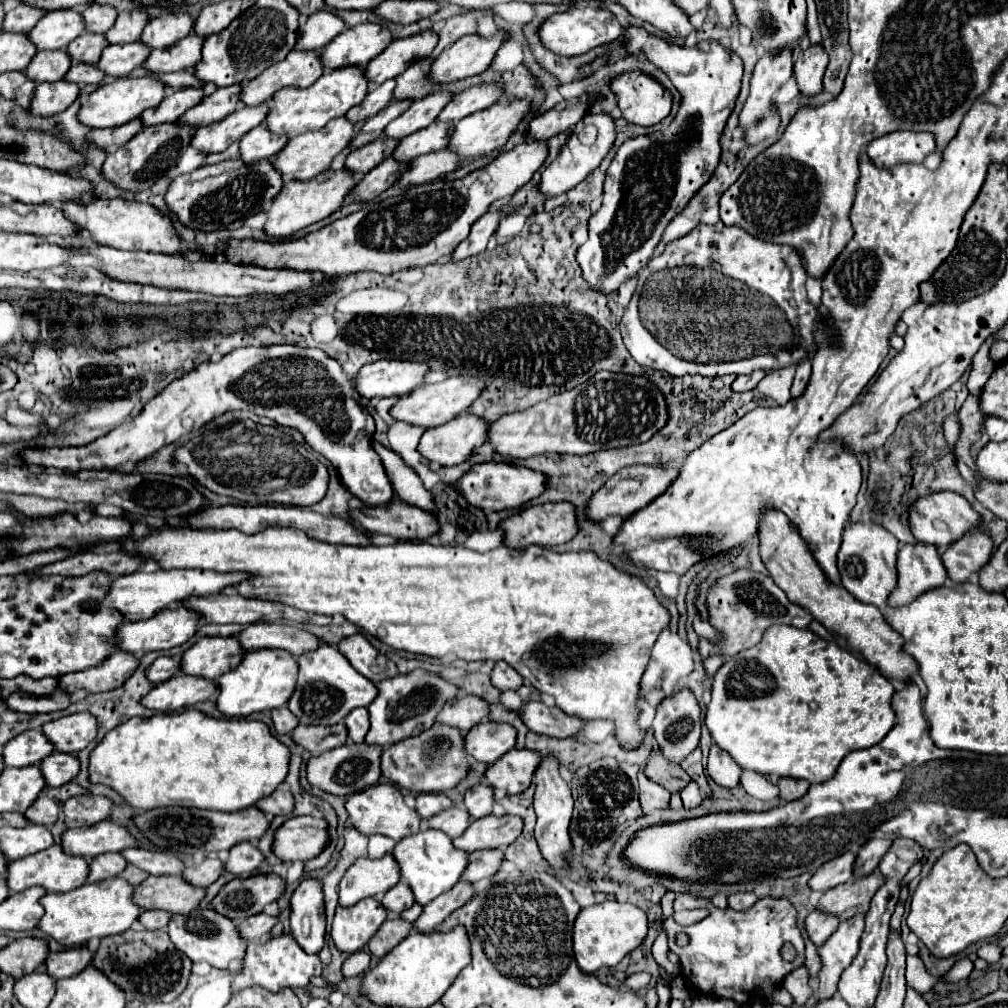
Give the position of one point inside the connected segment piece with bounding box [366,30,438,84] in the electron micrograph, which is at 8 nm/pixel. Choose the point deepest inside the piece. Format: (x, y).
(403, 52)

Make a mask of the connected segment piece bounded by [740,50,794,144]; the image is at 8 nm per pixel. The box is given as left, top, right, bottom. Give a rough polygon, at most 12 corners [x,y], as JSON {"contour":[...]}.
{"contour":[[792,50],[758,60],[740,114],[748,144],[776,134],[772,94],[790,78]]}

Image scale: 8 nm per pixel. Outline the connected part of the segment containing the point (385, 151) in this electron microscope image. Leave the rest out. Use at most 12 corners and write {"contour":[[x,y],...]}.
{"contour":[[378,138],[350,150],[346,168],[356,176],[394,154],[398,140]]}

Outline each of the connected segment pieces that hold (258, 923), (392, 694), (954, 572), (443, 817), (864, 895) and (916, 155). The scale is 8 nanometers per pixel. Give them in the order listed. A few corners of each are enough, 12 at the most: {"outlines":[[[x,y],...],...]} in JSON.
{"outlines":[[[252,916],[240,924],[246,940],[270,934],[278,916]],[[428,670],[378,682],[366,742],[392,746],[436,722],[458,686]],[[972,528],[942,552],[952,582],[960,584],[992,556],[984,528]],[[448,808],[428,820],[450,838],[470,826],[466,808]],[[882,874],[826,890],[816,908],[848,920],[866,914]],[[898,130],[870,142],[876,168],[922,162],[932,134]]]}

